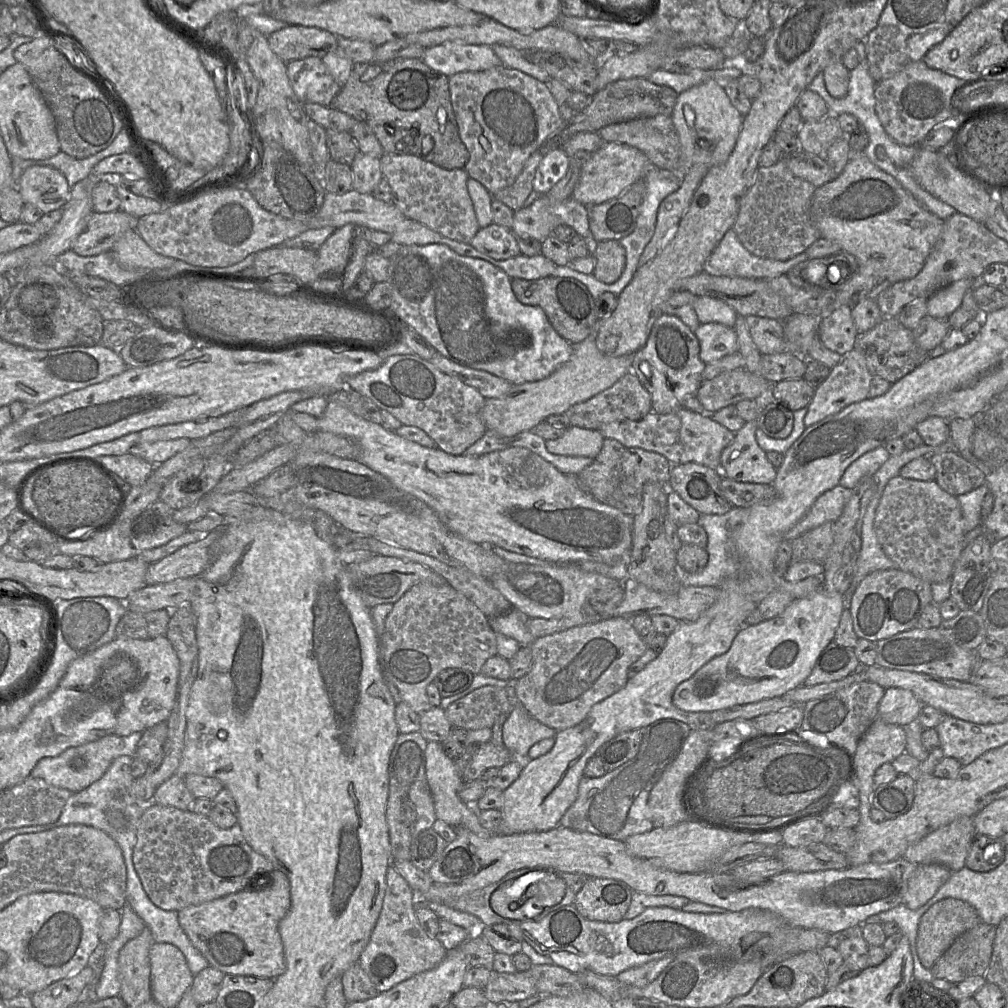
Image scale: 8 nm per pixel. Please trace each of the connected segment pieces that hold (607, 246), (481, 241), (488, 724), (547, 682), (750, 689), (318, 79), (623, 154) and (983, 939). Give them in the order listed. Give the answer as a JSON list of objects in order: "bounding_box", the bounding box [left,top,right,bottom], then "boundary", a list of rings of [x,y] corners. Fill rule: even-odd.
[{"bounding_box":[593,240,626,284],"boundary":[[[619,240],[593,242],[594,277],[606,284],[616,282],[626,267],[626,251]]]},{"bounding_box":[469,223,521,260],"boundary":[[[494,223],[480,228],[469,243],[477,251],[496,260],[521,254],[518,237],[509,228]]]},{"bounding_box":[444,686,510,730],"boundary":[[[482,686],[454,701],[444,711],[452,728],[478,730],[492,728],[496,718],[510,709],[504,688]]]},{"bounding_box":[515,617,649,731],"boundary":[[[610,617],[572,627],[537,638],[529,647],[532,653],[531,668],[527,674],[515,681],[516,698],[531,716],[556,731],[577,725],[594,704],[625,686],[629,667],[649,648],[633,627],[629,617]]]},{"bounding_box":[672,584,843,712],"boundary":[[[823,584],[822,588],[812,595],[794,599],[780,615],[758,624],[744,625],[727,652],[712,658],[691,678],[676,687],[672,696],[673,704],[686,712],[711,712],[780,697],[803,685],[821,652],[834,640],[843,610],[843,594],[828,593]]]},{"bounding_box":[286,57,341,106],"boundary":[[[319,57],[286,62],[290,85],[302,103],[329,106],[341,87]]]},{"bounding_box":[571,143,655,206],"boundary":[[[604,143],[581,166],[581,173],[571,197],[585,206],[600,204],[619,197],[632,185],[643,180],[655,167],[639,149],[627,144]]]},{"bounding_box":[932,922,996,983],"boundary":[[[981,922],[957,937],[932,966],[934,978],[950,983],[984,976],[993,953],[996,927]]]}]

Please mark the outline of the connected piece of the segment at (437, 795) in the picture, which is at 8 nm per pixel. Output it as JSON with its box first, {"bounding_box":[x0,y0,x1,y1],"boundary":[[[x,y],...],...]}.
{"bounding_box":[425,742,492,835],"boundary":[[[427,742],[425,749],[425,770],[437,819],[446,822],[454,828],[465,827],[477,835],[492,835],[479,824],[478,812],[475,806],[465,804],[459,798],[459,789],[463,781],[456,770],[454,760],[447,756],[442,744]]]}

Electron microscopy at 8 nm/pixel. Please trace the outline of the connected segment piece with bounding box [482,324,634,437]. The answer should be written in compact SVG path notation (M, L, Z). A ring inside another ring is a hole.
M597 324L587 338L573 345L570 359L545 379L513 385L503 397L485 399L482 415L486 429L494 430L505 437L533 431L543 418L564 414L571 406L590 399L631 372L634 354L608 356L598 349L596 336Z

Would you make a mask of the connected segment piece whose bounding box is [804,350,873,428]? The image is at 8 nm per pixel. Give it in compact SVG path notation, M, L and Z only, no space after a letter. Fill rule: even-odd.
M853 350L843 356L843 359L833 368L827 379L815 389L812 401L804 418L804 426L810 427L825 418L837 414L847 406L868 398L870 383L873 376L870 374L863 358Z

